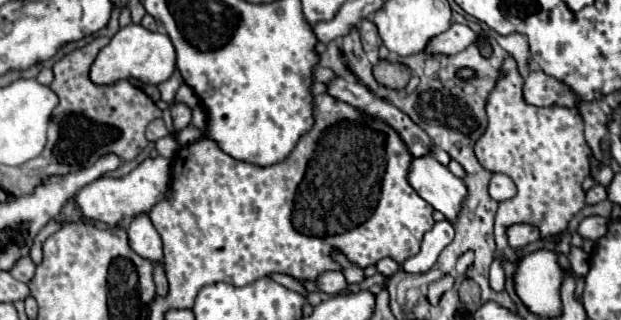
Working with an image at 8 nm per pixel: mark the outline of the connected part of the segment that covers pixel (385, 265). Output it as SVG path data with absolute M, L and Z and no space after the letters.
M389 257L381 259L375 267L377 267L377 271L379 271L381 275L385 275L385 277L391 277L393 273L397 273L397 271L399 271L399 263L397 263L397 261L393 261L393 259L389 259Z

